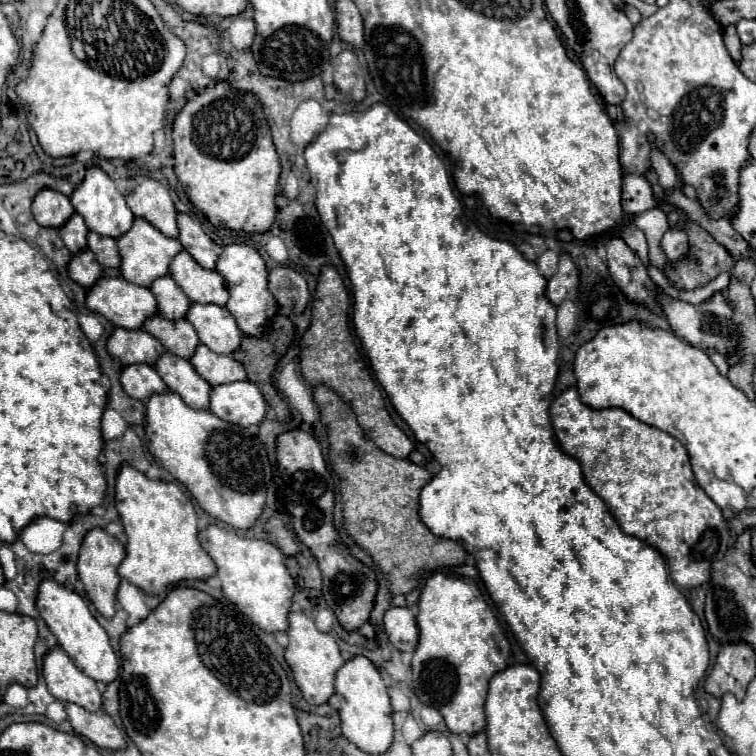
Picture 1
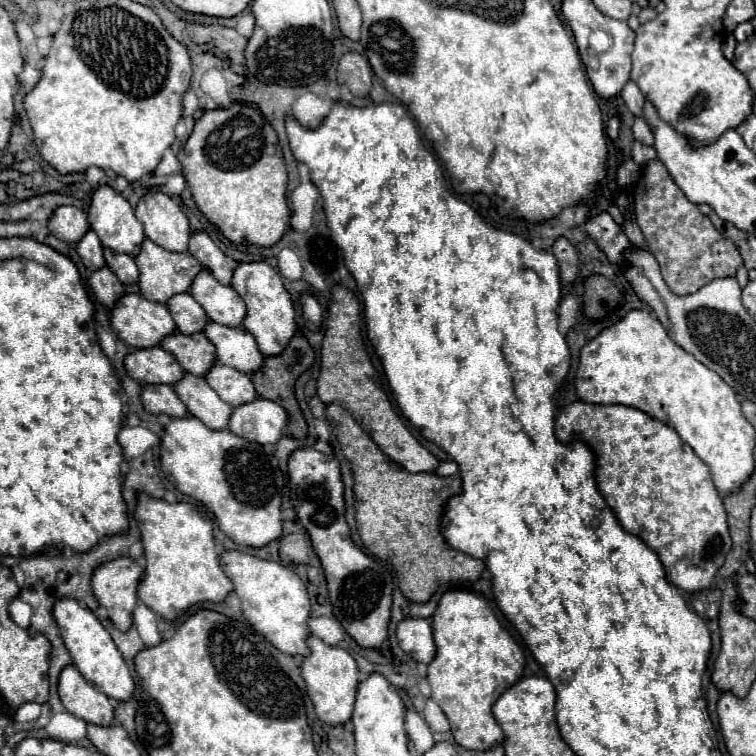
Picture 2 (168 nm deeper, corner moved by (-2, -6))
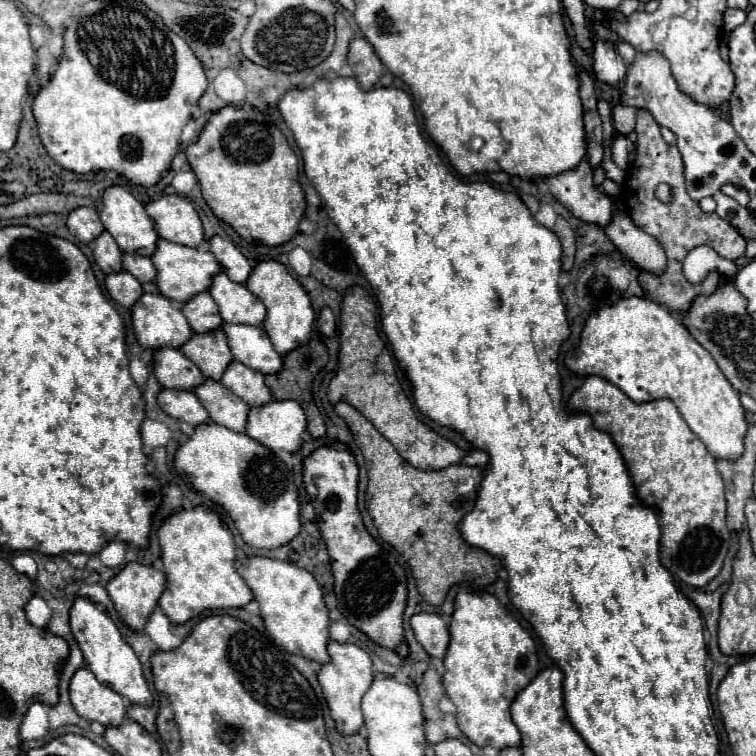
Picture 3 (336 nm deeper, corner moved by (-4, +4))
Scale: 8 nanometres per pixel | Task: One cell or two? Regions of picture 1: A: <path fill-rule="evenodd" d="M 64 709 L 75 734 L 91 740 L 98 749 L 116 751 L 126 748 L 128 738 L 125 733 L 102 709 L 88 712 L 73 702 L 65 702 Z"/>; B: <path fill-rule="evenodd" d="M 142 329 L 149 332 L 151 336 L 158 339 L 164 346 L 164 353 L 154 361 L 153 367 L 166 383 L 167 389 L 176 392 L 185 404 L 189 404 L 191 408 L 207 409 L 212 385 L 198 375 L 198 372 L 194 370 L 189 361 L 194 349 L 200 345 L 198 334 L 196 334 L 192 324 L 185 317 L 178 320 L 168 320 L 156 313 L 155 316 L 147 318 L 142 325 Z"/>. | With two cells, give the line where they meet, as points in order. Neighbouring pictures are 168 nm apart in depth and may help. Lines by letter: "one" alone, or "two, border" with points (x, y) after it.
A: one
B: two, border (165, 351), (177, 355), (188, 360)

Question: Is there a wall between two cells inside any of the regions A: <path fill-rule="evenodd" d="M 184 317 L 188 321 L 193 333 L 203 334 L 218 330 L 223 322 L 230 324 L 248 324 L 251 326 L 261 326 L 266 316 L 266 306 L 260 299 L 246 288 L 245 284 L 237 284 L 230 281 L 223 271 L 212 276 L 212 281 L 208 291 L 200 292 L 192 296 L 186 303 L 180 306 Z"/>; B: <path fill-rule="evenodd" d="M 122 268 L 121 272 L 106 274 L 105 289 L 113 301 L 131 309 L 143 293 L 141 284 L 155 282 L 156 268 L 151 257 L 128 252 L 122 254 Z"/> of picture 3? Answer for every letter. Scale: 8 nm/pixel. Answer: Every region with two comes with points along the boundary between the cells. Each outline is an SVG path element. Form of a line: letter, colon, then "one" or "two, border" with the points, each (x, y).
A: two, border (208, 291), (217, 306), (223, 321)
B: two, border (122, 269), (129, 271), (141, 283)

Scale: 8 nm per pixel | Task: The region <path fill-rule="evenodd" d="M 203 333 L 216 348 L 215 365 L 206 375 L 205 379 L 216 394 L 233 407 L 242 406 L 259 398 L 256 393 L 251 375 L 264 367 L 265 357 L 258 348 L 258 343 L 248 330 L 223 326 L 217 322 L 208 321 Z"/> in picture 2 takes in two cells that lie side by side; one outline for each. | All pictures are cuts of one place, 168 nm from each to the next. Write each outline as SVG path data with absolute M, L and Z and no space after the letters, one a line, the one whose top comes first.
M208 321L203 333L214 344L219 364L230 366L248 375L264 367L265 357L260 352L258 343L243 327L231 328Z
M217 361L205 379L216 394L233 407L248 404L259 398L251 375L219 364Z

